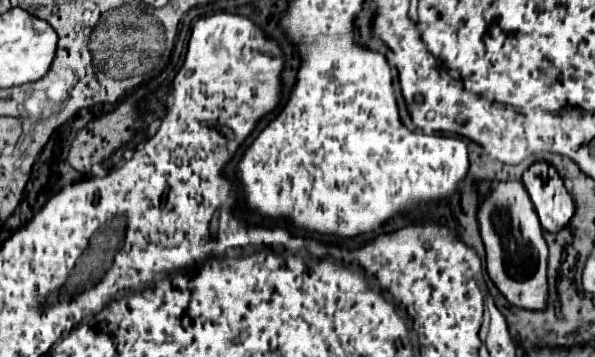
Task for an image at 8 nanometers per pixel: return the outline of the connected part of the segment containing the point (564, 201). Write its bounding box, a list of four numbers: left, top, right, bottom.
[523,162,575,232]

